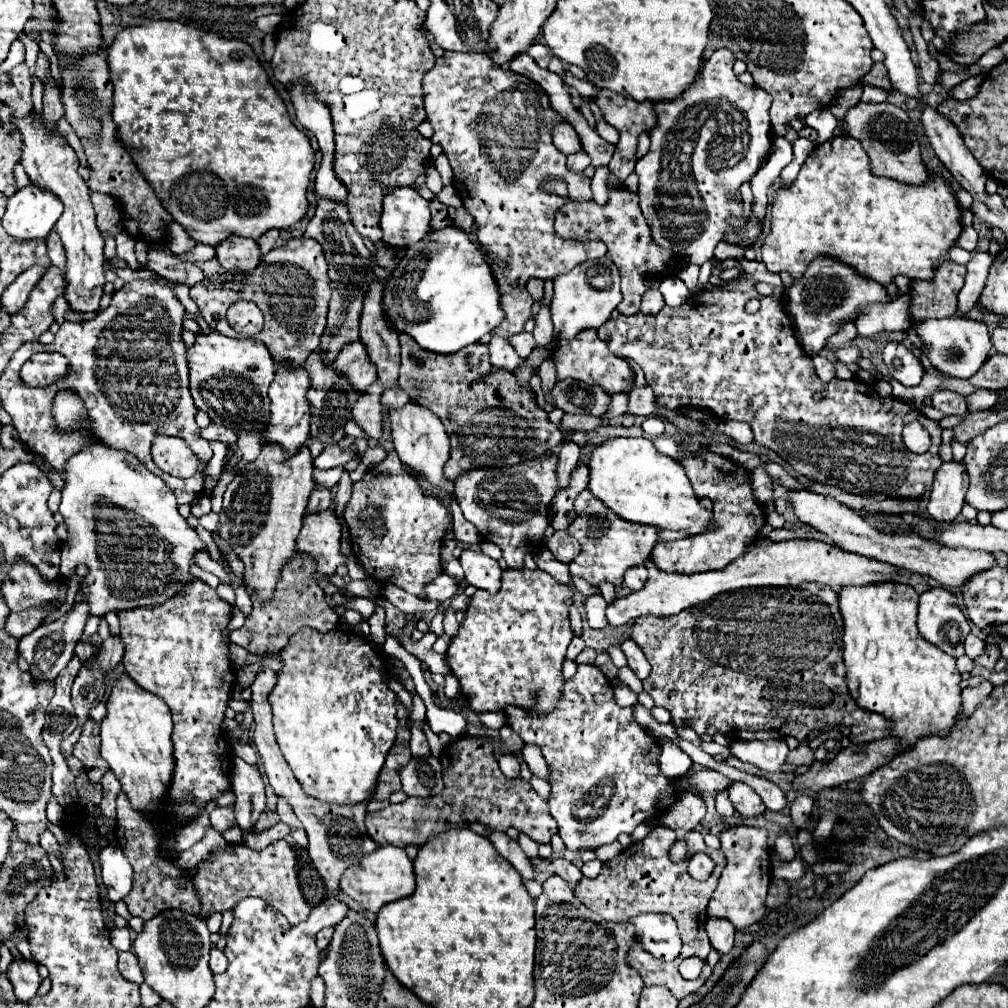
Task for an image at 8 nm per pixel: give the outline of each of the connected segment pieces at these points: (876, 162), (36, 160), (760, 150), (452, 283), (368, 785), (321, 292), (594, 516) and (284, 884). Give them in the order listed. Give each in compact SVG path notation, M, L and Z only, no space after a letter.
M860 102L858 106L848 110L842 124L846 126L846 132L852 138L856 138L866 150L870 158L870 170L876 176L892 178L900 184L910 184L910 186L920 186L930 178L928 168L920 156L920 144L914 132L914 124L910 122L908 114L902 108L890 102L882 102L882 104Z
M28 114L26 118L14 120L22 132L24 144L22 144L22 160L26 174L30 176L30 182L34 186L40 186L42 190L54 192L64 204L64 212L60 220L56 222L56 232L64 244L66 250L66 290L64 298L70 304L72 312L96 312L104 288L104 236L96 228L94 220L94 208L90 202L90 190L86 182L78 176L78 158L76 152L66 144L66 140L58 132L46 132L42 116L32 118Z
M720 48L720 50L716 50L708 60L706 60L706 64L702 66L702 70L700 70L700 78L684 92L684 94L680 94L678 98L674 98L674 100L670 100L670 102L658 102L658 104L654 104L654 110L656 110L656 118L658 118L658 122L656 122L656 126L650 130L650 150L648 150L648 154L642 158L642 160L638 160L636 162L636 174L638 174L638 178L640 178L640 186L638 186L638 198L640 198L640 204L642 204L642 214L644 214L644 218L646 218L646 222L648 222L648 226L650 226L650 230L652 230L652 240L660 246L660 248L666 248L666 250L672 250L678 258L684 258L688 264L704 264L706 260L710 260L710 258L714 258L714 248L716 248L716 244L720 242L720 238L722 238L722 234L726 232L726 228L730 228L730 224L726 222L726 218L728 216L742 216L742 212L744 212L744 204L742 204L742 198L740 198L740 186L742 186L742 182L748 182L754 174L756 174L756 170L758 170L758 166L760 166L760 162L764 160L764 156L768 154L768 150L770 150L770 116L768 116L768 110L770 110L770 104L772 104L772 96L770 94L766 94L762 88L758 88L758 86L746 86L746 84L742 84L738 78L736 78L736 74L734 74L734 70L732 70L732 66L734 66L734 54L728 50L728 48Z
M452 226L444 230L434 230L426 234L420 244L414 244L406 250L406 256L394 268L394 272L384 282L382 306L390 328L398 334L406 332L416 340L416 344L434 354L454 354L460 348L474 344L480 336L492 332L502 320L504 312L500 308L500 294L494 282L492 270L480 250L474 248L470 238Z
M300 628L280 654L282 672L270 694L274 732L302 790L320 802L370 800L398 730L396 694L384 682L382 652L344 628L326 634Z
M292 238L264 254L262 264L258 264L254 272L236 272L204 278L200 284L190 288L190 298L196 302L208 326L226 336L240 336L232 332L226 322L228 306L240 298L252 300L264 314L264 328L260 334L256 334L256 338L270 350L276 364L282 364L282 360L290 360L294 368L300 368L310 352L320 346L320 336L326 326L330 300L328 264L316 240Z
M582 490L574 500L576 520L568 526L568 534L578 540L582 552L570 562L572 576L580 576L592 586L598 582L612 582L614 586L622 584L622 576L628 568L636 564L646 564L650 560L652 546L656 542L656 530L644 524L630 524L614 512L610 512L590 490Z
M284 840L270 844L260 852L248 848L246 844L228 844L224 850L214 852L208 862L200 864L198 874L192 880L194 890L198 890L198 900L202 908L208 910L232 910L236 902L248 896L258 896L266 900L280 914L284 914L290 924L306 920L312 910L300 892L294 850Z

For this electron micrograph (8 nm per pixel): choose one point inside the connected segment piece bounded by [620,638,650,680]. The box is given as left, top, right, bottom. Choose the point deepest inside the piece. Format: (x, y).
(637, 661)

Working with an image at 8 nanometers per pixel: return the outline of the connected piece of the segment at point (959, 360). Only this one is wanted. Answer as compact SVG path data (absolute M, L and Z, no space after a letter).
M958 316L944 318L944 320L926 320L922 324L914 324L914 330L918 332L918 336L926 344L922 354L928 358L928 362L952 378L974 376L992 352L988 326L984 322L978 322L978 320L958 318Z

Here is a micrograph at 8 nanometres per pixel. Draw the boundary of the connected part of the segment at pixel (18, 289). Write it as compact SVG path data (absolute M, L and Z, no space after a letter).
M38 266L24 270L24 272L4 290L4 294L2 294L2 308L6 308L8 314L18 312L18 310L26 304L30 290L38 284L38 280L40 280L44 274L46 274L46 268L38 268Z

